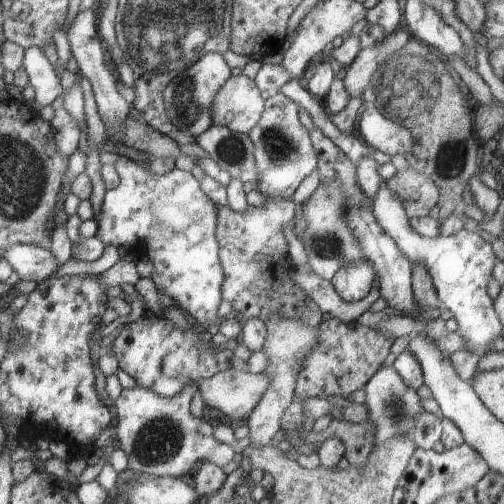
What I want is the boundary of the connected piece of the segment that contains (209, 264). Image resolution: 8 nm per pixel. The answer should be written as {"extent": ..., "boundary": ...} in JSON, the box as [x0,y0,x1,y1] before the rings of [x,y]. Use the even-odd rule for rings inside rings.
{"extent":[94,156,225,329],"boundary":[[[120,156],[114,165],[120,184],[116,189],[104,193],[100,217],[94,218],[97,221],[94,237],[98,237],[106,246],[128,244],[131,249],[142,247],[144,256],[154,264],[151,278],[157,290],[178,302],[191,321],[196,320],[207,329],[218,318],[218,306],[223,299],[221,286],[225,277],[219,259],[219,242],[215,237],[216,204],[200,189],[201,182],[189,172],[175,168],[168,174],[159,175],[144,170],[130,158]]]}

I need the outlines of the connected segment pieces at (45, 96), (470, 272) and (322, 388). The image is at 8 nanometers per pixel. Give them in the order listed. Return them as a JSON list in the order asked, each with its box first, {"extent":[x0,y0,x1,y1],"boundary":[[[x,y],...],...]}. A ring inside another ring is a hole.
[{"extent":[23,47,64,108],"boundary":[[[38,47],[25,49],[23,67],[29,76],[30,86],[35,90],[35,100],[42,108],[51,105],[64,94],[60,77],[56,75],[42,49]]]},{"extent":[371,181,502,356],"boundary":[[[386,181],[374,195],[371,211],[384,232],[394,239],[398,248],[411,260],[412,264],[424,265],[432,277],[442,308],[448,308],[459,324],[458,332],[467,342],[467,348],[480,356],[493,347],[490,342],[502,332],[502,323],[493,307],[493,301],[487,293],[487,286],[492,276],[492,269],[498,262],[492,245],[473,231],[459,230],[450,236],[420,236],[409,223],[403,202],[394,194]]]},{"extent":[281,317,393,435],"boundary":[[[334,317],[322,321],[318,330],[314,352],[301,360],[293,403],[281,418],[281,434],[291,435],[302,426],[302,399],[308,397],[326,399],[328,396],[347,398],[352,392],[363,388],[370,377],[383,366],[393,343],[392,337],[386,338],[384,333],[376,329],[358,324],[356,321],[346,324]]]}]

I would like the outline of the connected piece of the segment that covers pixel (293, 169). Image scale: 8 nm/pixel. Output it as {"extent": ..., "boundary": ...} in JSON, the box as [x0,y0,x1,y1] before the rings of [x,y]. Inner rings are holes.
{"extent":[247,92,318,199],"boundary":[[[280,92],[270,94],[260,120],[247,134],[255,148],[253,153],[259,174],[255,190],[266,199],[290,199],[302,180],[317,168],[318,152],[313,147],[310,131],[298,119],[299,107]]]}

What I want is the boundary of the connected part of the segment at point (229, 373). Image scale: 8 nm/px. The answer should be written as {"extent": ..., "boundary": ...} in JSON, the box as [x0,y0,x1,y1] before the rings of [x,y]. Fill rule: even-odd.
{"extent":[196,368,269,424],"boundary":[[[230,368],[218,374],[196,382],[197,388],[202,393],[206,405],[211,406],[216,417],[233,424],[243,423],[249,412],[260,402],[269,387],[269,376],[264,373],[251,373]]]}

